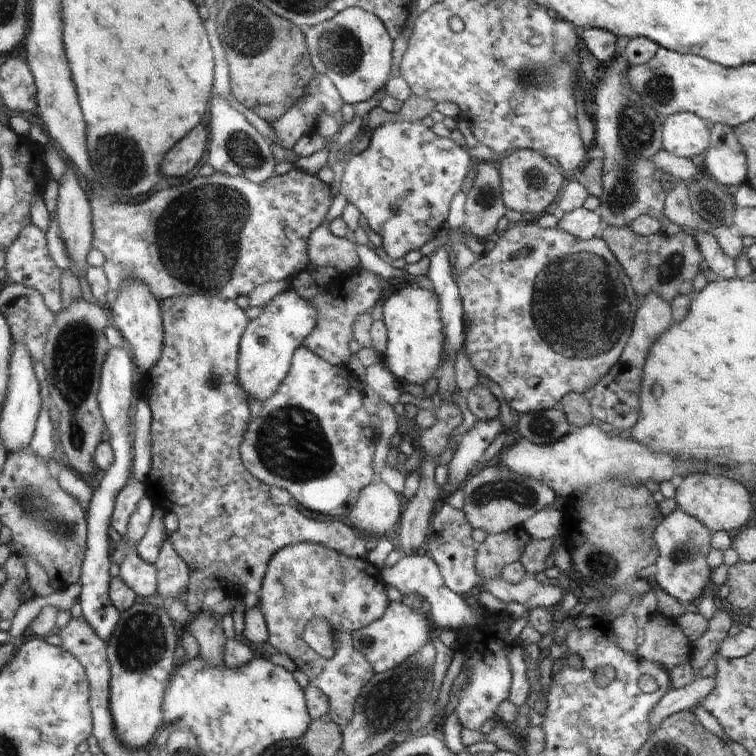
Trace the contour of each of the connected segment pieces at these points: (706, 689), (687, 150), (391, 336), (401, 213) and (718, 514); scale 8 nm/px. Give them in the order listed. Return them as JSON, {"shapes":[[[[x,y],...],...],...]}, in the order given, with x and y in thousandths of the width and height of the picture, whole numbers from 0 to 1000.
{"shapes":[[[[921,894],[910,907],[905,910],[886,911],[860,947],[860,958],[865,964],[884,947],[902,942],[902,939],[918,939],[927,931],[927,927],[942,915],[946,894],[930,897]]],[[[914,148],[884,152],[877,160],[877,196],[886,204],[915,209],[937,196],[937,167]]],[[[541,376],[537,381],[517,382],[508,397],[507,425],[512,437],[511,463],[505,468],[507,484],[513,488],[521,497],[522,503],[530,508],[561,508],[566,500],[574,500],[574,489],[579,489],[582,476],[585,476],[585,452],[587,447],[587,426],[579,415],[579,393],[574,385],[553,380],[550,376]]],[[[517,159],[496,169],[488,193],[455,217],[447,255],[484,286],[492,312],[508,328],[515,345],[521,345],[534,341],[544,331],[554,331],[575,313],[591,294],[601,257],[614,254],[614,243],[619,243],[619,233],[624,233],[624,222],[630,224],[631,214],[618,193],[603,190],[595,181],[579,183],[558,160]]],[[[922,624],[896,634],[893,642],[893,660],[897,671],[925,685],[943,705],[960,702],[968,708],[968,701],[976,701],[979,696],[984,696],[995,683],[991,648],[979,638],[956,627]]]]}

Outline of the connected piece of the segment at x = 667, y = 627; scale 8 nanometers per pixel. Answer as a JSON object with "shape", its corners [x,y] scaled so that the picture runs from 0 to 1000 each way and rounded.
{"shape":[[[865,812],[852,829],[852,849],[843,854],[843,866],[870,878],[889,892],[894,881],[911,873],[914,852],[889,820]]]}

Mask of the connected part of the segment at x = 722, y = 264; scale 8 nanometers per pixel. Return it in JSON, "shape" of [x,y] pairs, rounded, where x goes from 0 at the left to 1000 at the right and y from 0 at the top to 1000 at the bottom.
{"shape":[[[918,303],[915,311],[926,317],[926,331],[931,335],[933,347],[950,368],[966,369],[975,365],[971,343],[958,336],[950,317],[939,310],[939,306]]]}

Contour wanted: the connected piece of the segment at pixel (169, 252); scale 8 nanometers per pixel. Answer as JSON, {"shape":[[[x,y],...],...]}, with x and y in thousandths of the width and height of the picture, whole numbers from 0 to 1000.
{"shape":[[[392,222],[374,231],[362,230],[344,242],[332,241],[323,233],[283,228],[272,234],[259,233],[241,246],[212,251],[187,266],[156,266],[118,243],[114,247],[122,265],[126,328],[140,339],[138,353],[146,370],[146,405],[159,394],[164,370],[172,360],[196,376],[209,398],[257,389],[310,397],[347,373],[385,373],[394,357],[407,352],[407,316],[426,299],[439,267],[434,243],[421,238],[418,231]]]}

